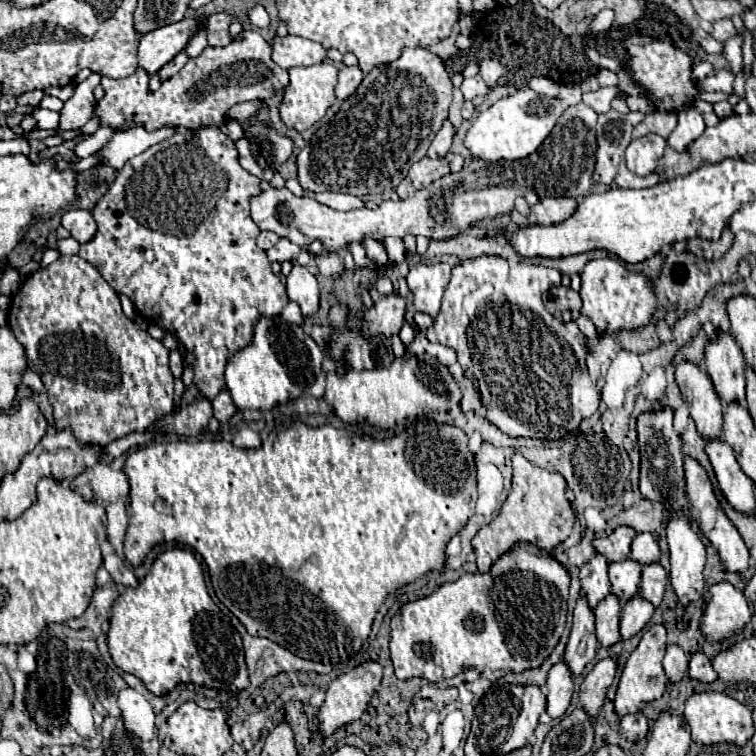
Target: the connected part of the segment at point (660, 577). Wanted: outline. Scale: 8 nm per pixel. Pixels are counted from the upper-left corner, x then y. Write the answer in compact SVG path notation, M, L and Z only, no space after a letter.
M653 563L653 565L643 567L639 595L645 601L649 601L653 607L659 607L659 603L663 599L665 585L667 585L667 571L659 563Z

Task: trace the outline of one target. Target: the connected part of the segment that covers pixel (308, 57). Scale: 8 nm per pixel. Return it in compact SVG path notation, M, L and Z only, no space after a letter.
M295 35L275 37L271 45L273 45L273 61L283 69L307 67L327 59L325 47L305 37L295 37Z

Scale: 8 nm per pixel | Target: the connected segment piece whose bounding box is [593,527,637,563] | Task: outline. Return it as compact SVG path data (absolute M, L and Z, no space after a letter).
M615 529L609 537L603 539L595 539L593 547L597 553L605 555L605 559L609 563L613 561L625 561L629 557L629 549L631 549L631 541L637 533L633 533L633 529Z

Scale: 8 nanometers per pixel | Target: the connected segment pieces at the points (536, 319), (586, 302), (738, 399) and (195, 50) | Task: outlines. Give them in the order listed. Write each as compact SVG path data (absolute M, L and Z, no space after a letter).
M479 255L461 261L457 267L453 267L453 275L451 272L451 266L444 262L415 263L409 269L407 285L413 293L413 305L417 311L439 313L433 325L437 341L457 351L457 359L465 371L465 377L471 379L471 383L479 389L481 401L487 405L487 419L493 425L497 425L509 437L557 441L565 433L577 429L583 419L597 411L601 395L597 397L597 387L589 379L585 365L585 357L589 353L587 337L575 323L557 321L543 307L543 293L561 285L561 273L557 269L533 263L511 265L499 255Z
M595 259L589 261L581 273L581 314L589 317L599 333L617 333L623 329L645 327L657 311L657 297L649 287L649 279L627 271L619 261Z
M729 333L707 343L705 369L721 403L745 403L745 359Z
M203 25L203 27L197 29L197 33L193 35L193 39L189 41L185 53L187 53L189 57L199 57L205 47L207 47L207 29L205 29L205 25Z

